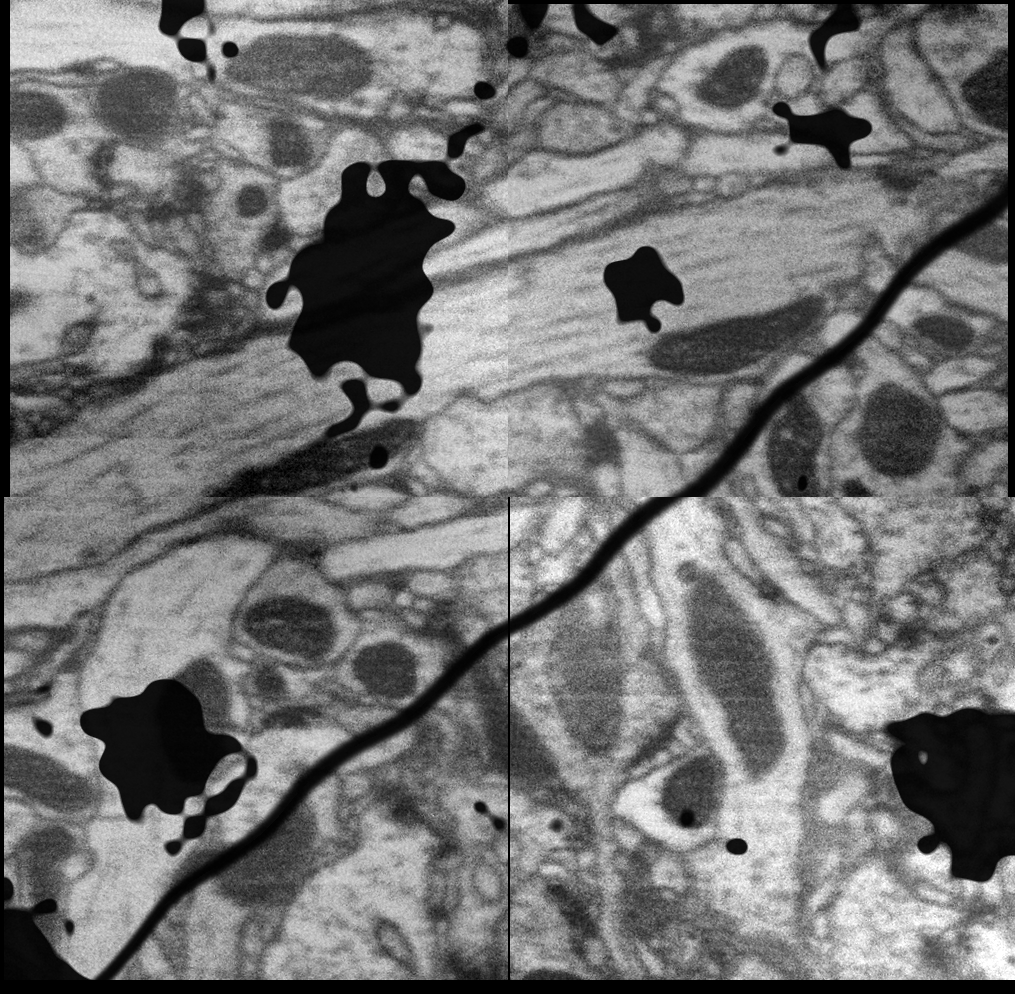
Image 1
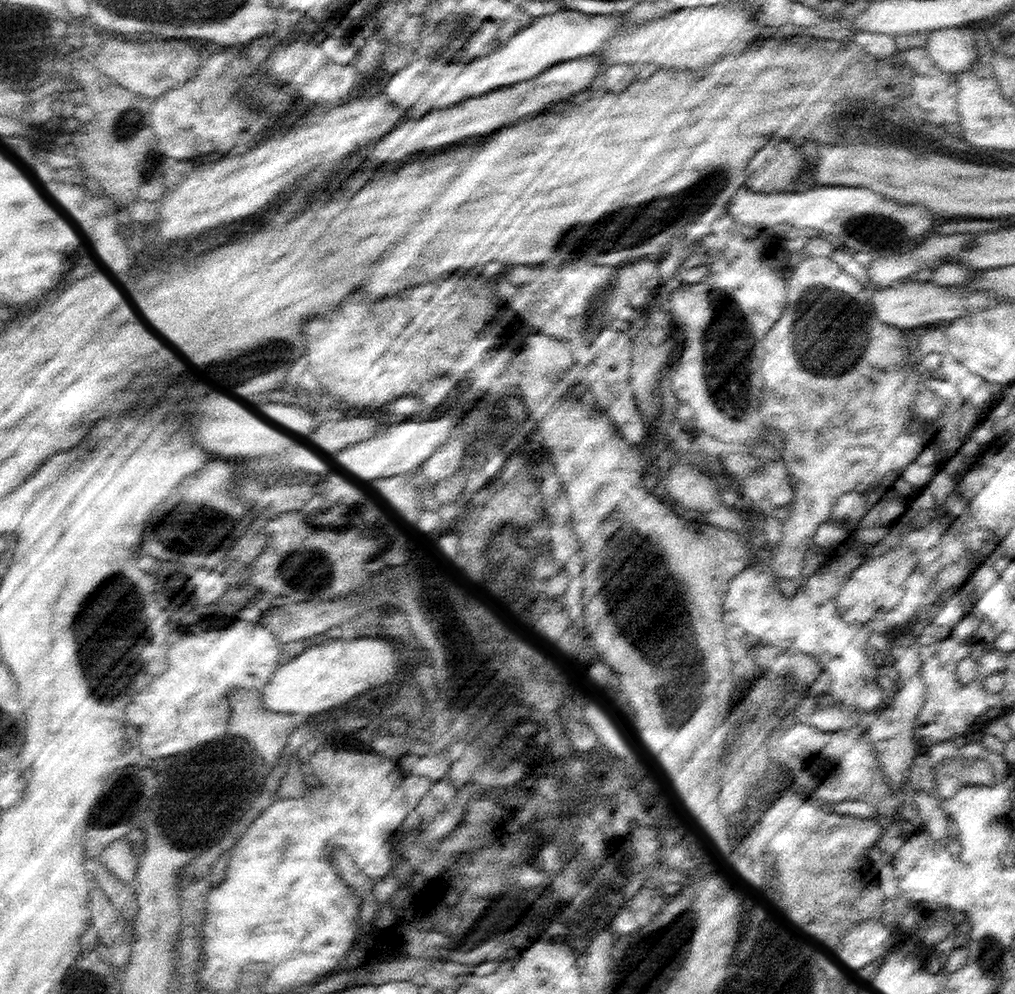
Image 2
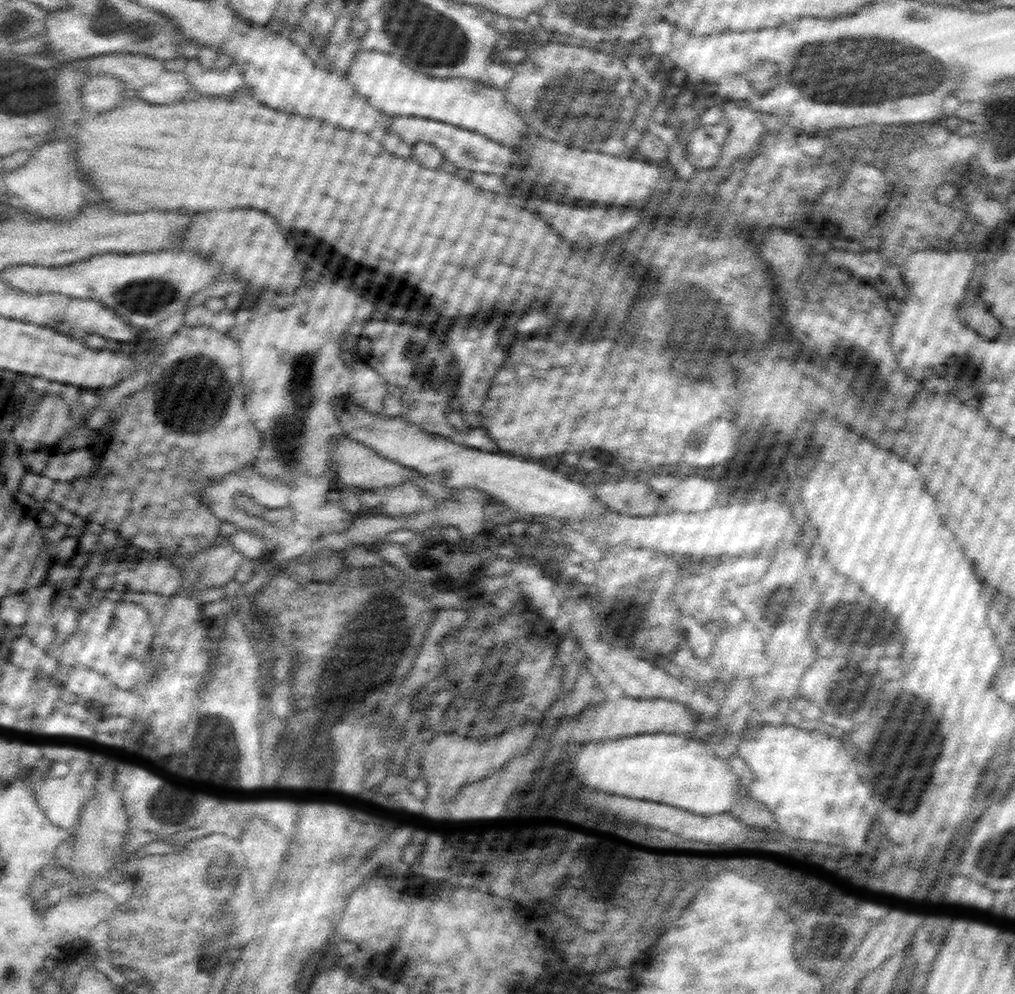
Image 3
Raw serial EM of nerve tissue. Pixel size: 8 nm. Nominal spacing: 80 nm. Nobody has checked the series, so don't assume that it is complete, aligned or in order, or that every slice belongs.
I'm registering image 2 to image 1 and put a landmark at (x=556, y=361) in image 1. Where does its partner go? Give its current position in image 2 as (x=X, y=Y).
(x=455, y=257)

